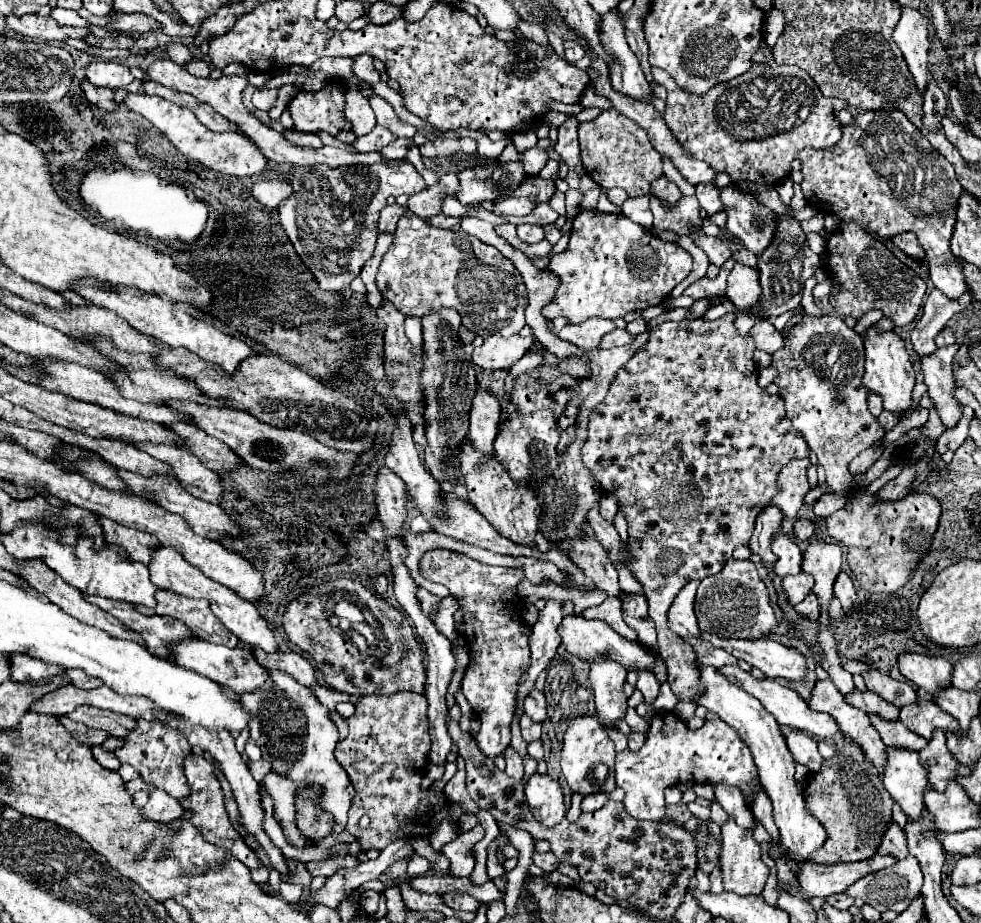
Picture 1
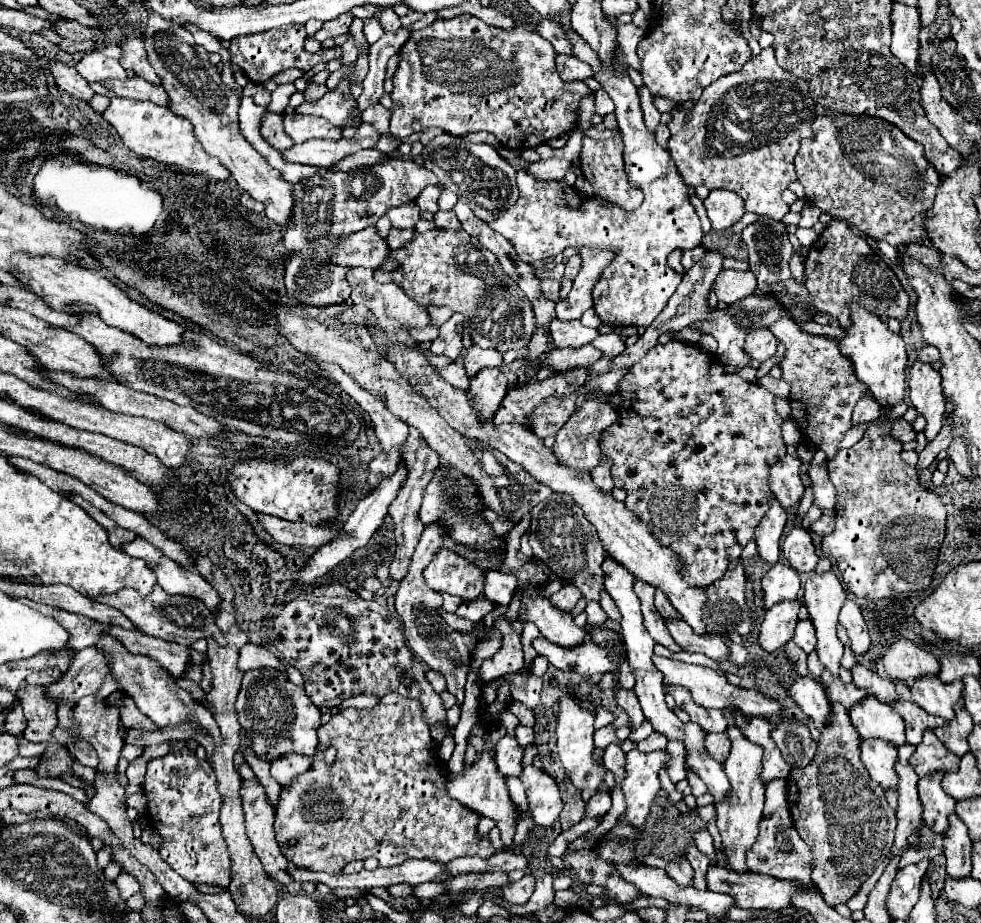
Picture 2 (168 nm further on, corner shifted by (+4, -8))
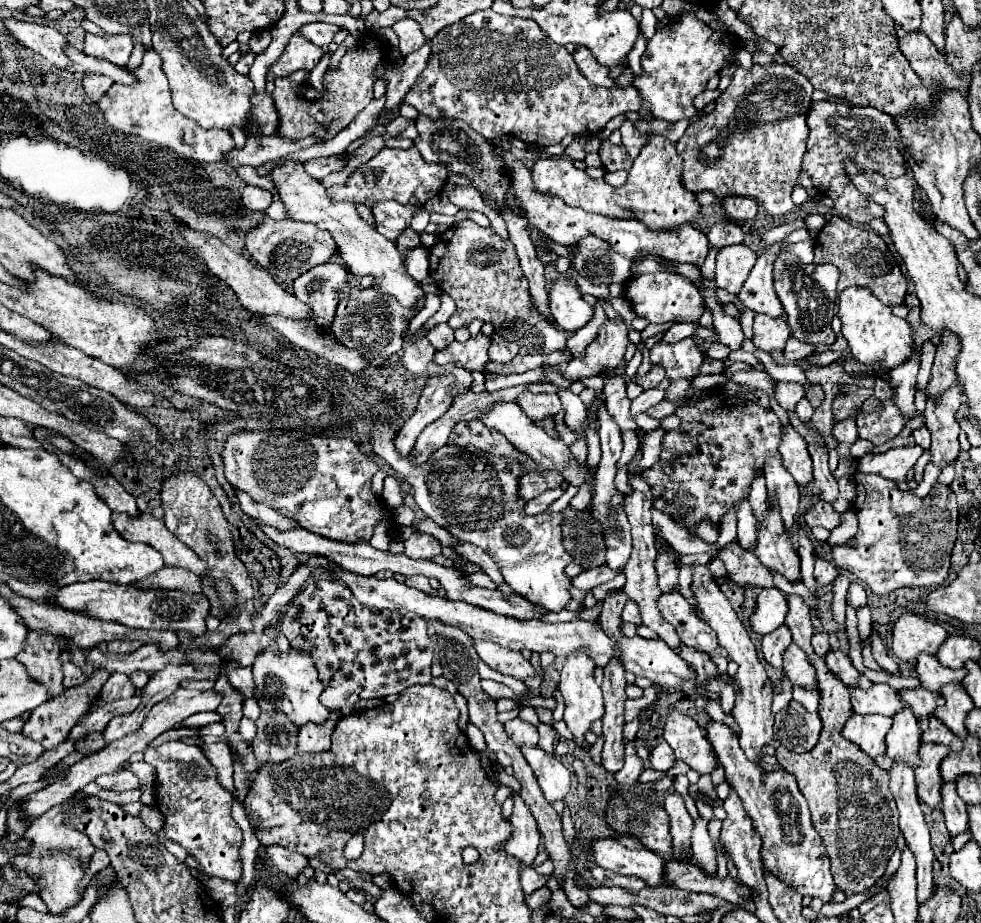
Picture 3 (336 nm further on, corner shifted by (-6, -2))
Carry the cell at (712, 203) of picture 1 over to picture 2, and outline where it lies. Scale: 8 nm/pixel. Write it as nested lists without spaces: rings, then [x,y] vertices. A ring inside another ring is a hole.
[[[724,189],[710,191],[708,199],[704,201],[704,207],[708,211],[708,219],[714,231],[730,229],[746,213],[742,197],[738,197],[736,193],[724,191]]]

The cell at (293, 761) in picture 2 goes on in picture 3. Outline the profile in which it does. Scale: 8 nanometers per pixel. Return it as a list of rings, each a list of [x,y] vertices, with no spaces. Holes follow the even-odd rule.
[[[332,711],[328,723],[314,725],[308,723],[306,727],[300,727],[298,733],[298,753],[322,753],[330,747],[330,735],[334,731],[336,721],[340,719],[340,711]]]

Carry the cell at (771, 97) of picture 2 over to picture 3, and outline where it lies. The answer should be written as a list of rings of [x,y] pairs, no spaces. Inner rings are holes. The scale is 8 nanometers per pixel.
[[[776,61],[768,65],[754,63],[750,71],[738,65],[730,85],[718,97],[714,111],[704,115],[700,121],[688,125],[686,133],[676,143],[678,153],[684,157],[684,171],[682,171],[684,187],[694,193],[712,191],[720,199],[734,193],[752,197],[754,201],[764,205],[764,209],[774,217],[790,213],[796,207],[790,193],[794,185],[800,183],[802,157],[808,139],[806,115],[808,107],[812,105],[812,93],[814,93],[812,83],[788,63],[784,65]]]

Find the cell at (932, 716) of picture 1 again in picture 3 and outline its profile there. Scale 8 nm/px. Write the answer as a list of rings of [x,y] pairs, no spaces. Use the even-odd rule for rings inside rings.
[[[916,687],[916,689],[910,689],[910,691],[900,691],[900,699],[910,705],[910,709],[916,715],[922,731],[928,729],[928,719],[936,711],[936,707],[944,705],[944,697],[940,693],[932,693],[924,687]]]

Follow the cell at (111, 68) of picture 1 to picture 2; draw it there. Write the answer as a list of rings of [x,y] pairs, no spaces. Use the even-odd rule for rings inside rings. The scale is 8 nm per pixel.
[[[92,51],[88,55],[84,55],[78,63],[76,63],[78,73],[86,79],[86,81],[108,81],[108,79],[126,79],[126,71],[124,67],[118,63],[118,59],[106,57],[100,51]]]

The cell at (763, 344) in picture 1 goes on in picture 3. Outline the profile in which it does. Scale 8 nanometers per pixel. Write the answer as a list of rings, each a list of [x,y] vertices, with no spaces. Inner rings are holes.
[[[754,315],[754,337],[752,343],[762,351],[784,349],[790,337],[788,325],[784,319],[772,319],[768,315]]]

